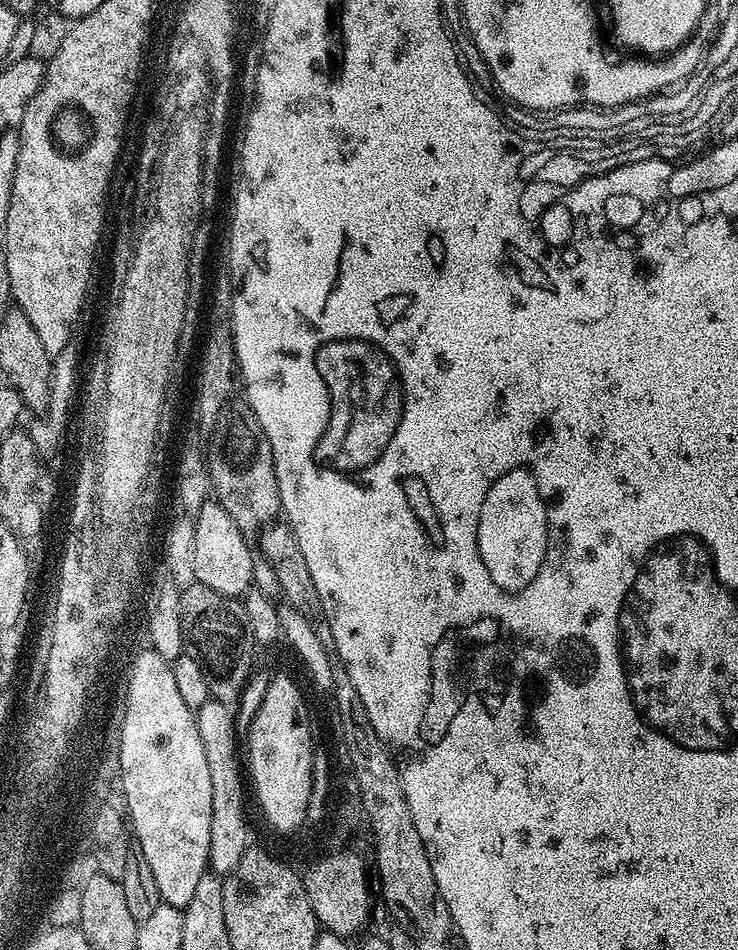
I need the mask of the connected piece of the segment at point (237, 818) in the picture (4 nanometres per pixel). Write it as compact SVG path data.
M204 724L204 734L201 736L202 746L208 744L208 753L206 753L206 766L212 764L210 770L210 794L212 795L212 801L210 802L210 854L208 855L208 863L211 871L217 874L227 874L232 872L238 866L238 862L242 858L242 854L250 846L250 840L248 840L248 816L244 813L244 784L246 788L246 780L240 777L240 760L236 757L236 738L238 738L238 728L228 728L228 724L216 724L216 728L208 728L208 724Z

